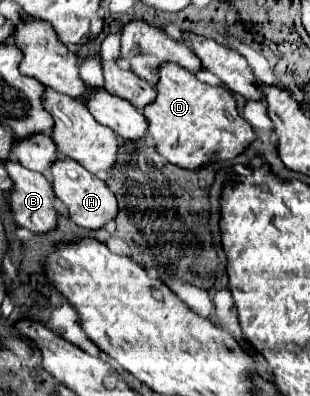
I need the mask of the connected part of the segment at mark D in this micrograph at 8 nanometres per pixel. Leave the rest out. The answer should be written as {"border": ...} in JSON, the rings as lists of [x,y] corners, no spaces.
{"border":[[[178,64],[160,66],[158,74],[158,96],[152,106],[144,108],[144,116],[150,122],[148,134],[156,140],[158,154],[162,154],[170,164],[198,170],[214,162],[236,158],[256,140],[254,128],[238,114],[230,90],[208,86]]]}

